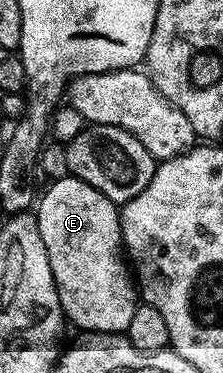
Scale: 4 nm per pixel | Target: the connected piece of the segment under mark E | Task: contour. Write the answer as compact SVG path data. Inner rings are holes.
M69 177L70 179L58 179L46 192L41 192L40 198L37 200L36 218L38 221L38 228L40 229L40 237L44 241L44 249L48 249L48 261L52 265L52 277L58 286L58 296L62 302L62 309L67 320L70 319L78 327L83 327L81 330L86 333L125 333L128 325L132 321L132 313L136 306L136 283L132 278L132 271L129 266L122 264L124 260L124 244L122 241L122 221L120 218L120 207L116 202L106 196L107 192L101 187L93 187L90 183L86 183L83 179L77 177Z

